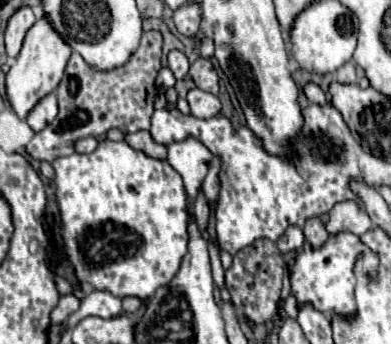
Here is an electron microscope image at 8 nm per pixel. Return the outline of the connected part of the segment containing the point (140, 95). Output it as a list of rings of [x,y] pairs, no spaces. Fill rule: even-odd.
[[[147,31],[141,37],[139,49],[131,55],[131,59],[111,71],[99,73],[93,71],[79,53],[71,53],[65,75],[57,87],[59,115],[53,123],[49,123],[41,133],[33,135],[27,143],[25,151],[37,161],[53,163],[57,157],[71,155],[75,149],[75,141],[81,137],[103,137],[109,129],[117,127],[123,133],[137,133],[150,129],[153,114],[153,103],[157,97],[155,79],[161,71],[161,35],[155,31]]]

